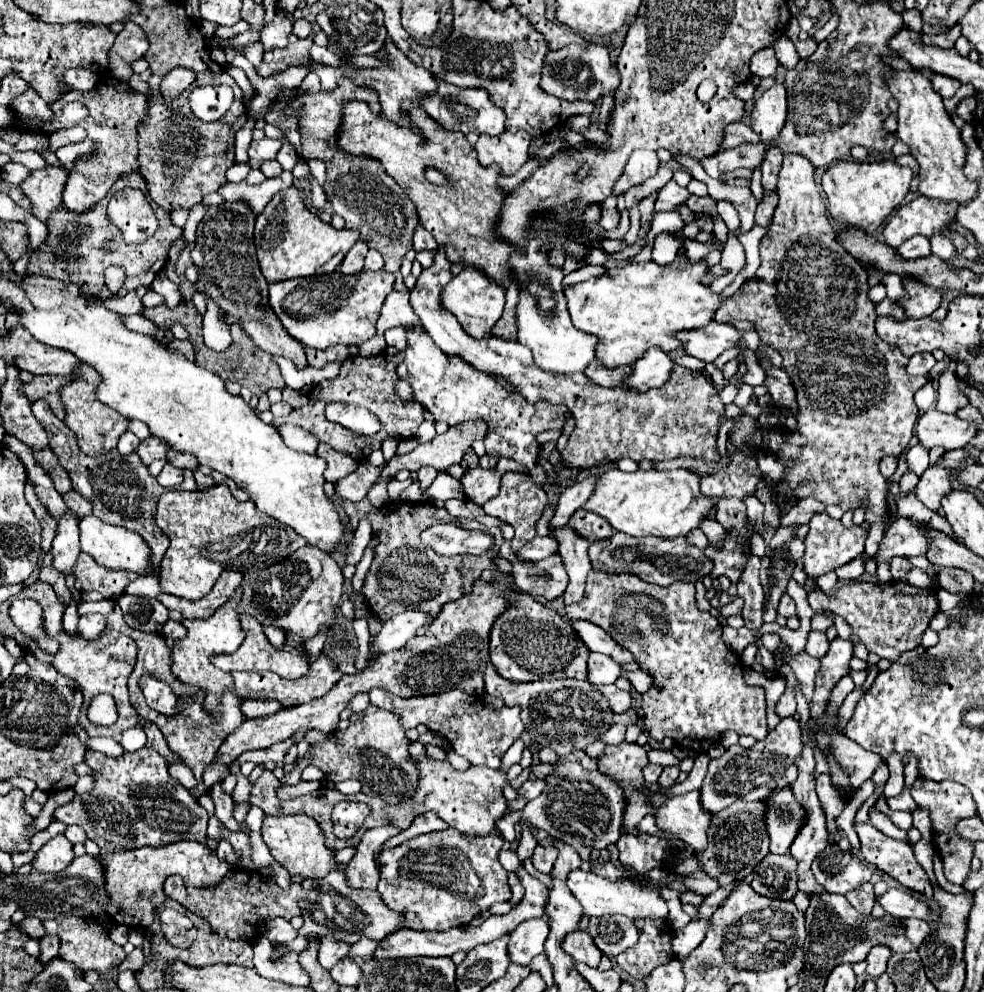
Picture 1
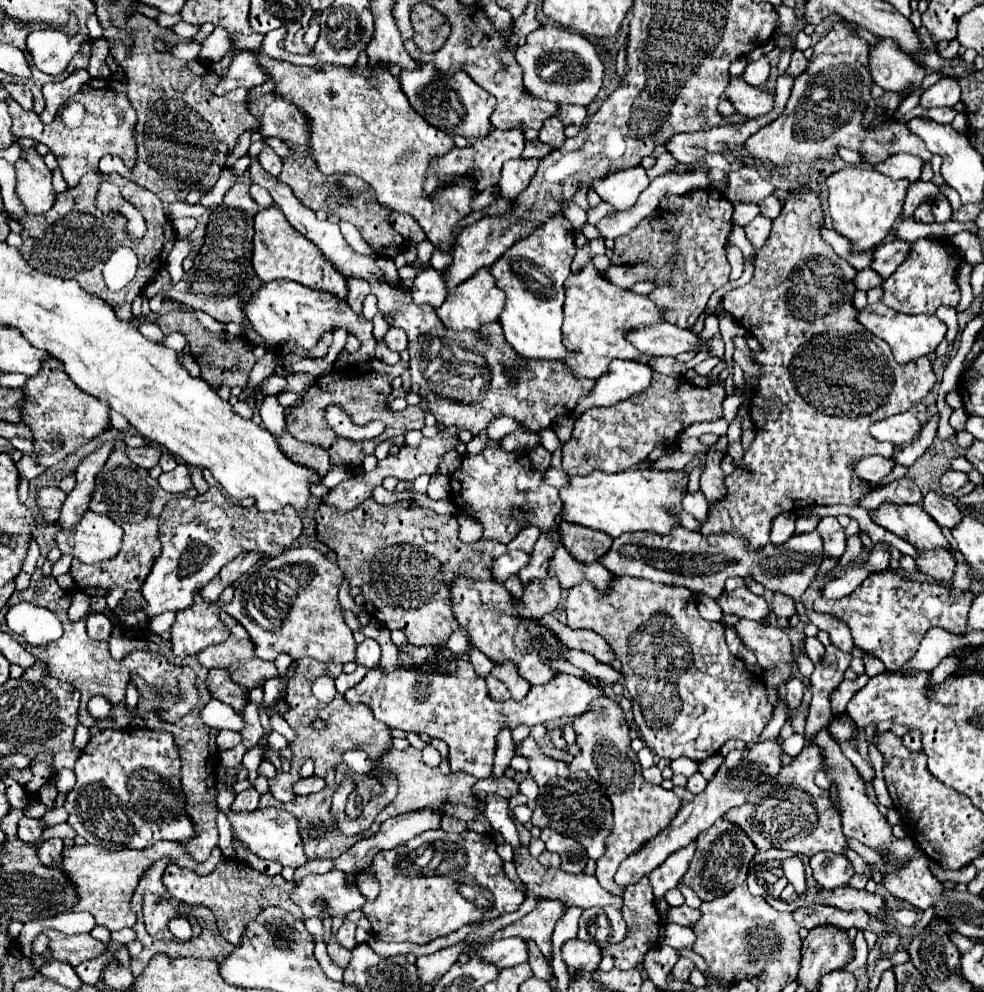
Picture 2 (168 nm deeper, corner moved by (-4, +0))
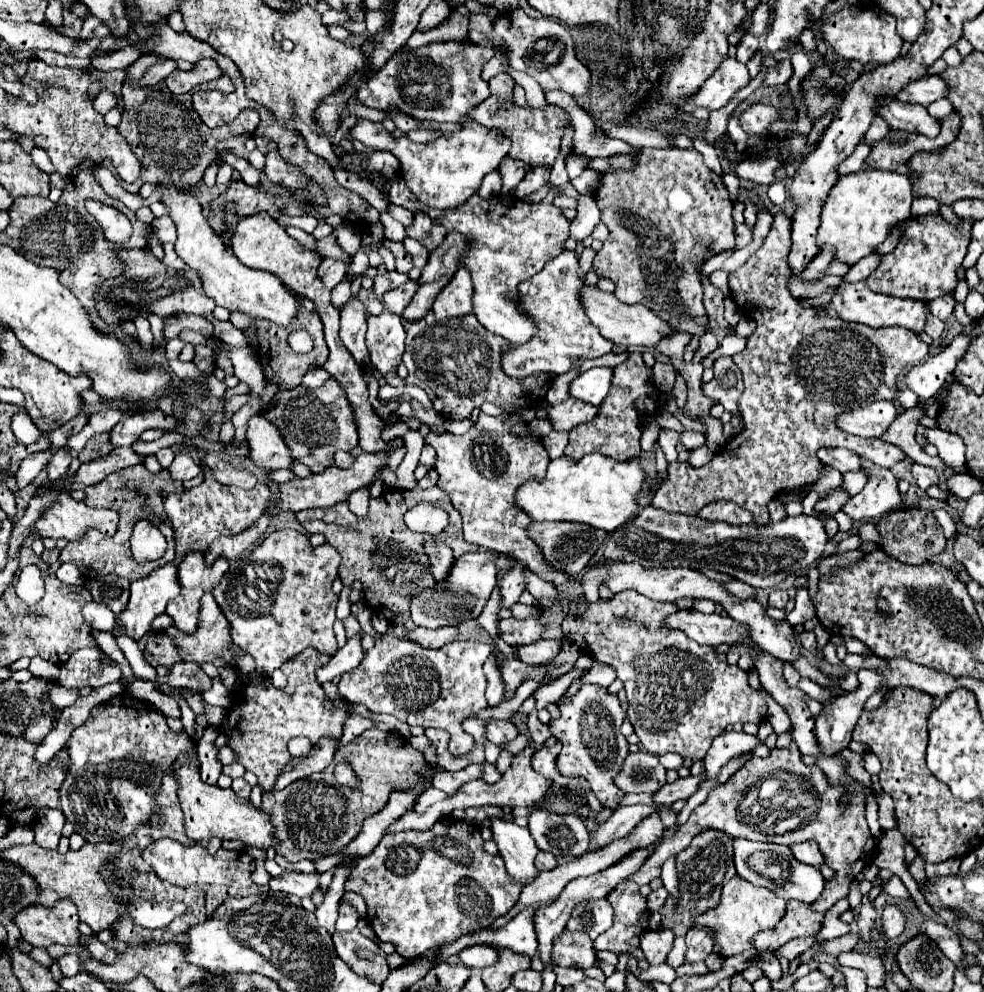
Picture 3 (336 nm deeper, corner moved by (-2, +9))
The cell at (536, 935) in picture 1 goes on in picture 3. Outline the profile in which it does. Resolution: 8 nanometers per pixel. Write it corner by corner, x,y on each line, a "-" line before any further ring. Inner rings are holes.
468,947
460,951
458,959
470,969
484,969
496,961
496,949
494,947

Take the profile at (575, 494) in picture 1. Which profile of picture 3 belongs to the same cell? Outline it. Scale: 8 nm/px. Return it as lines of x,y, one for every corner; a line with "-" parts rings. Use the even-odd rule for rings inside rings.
516,563
516,571
508,571
500,579
500,599
506,609
510,609
524,591
524,585
520,583
520,567
524,567
524,563

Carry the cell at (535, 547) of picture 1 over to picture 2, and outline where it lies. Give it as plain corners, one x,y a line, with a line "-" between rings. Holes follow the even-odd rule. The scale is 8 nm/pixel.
512,550
502,554
498,560
494,560
494,580
506,580
508,576
520,572
524,566
528,566
532,554
524,550

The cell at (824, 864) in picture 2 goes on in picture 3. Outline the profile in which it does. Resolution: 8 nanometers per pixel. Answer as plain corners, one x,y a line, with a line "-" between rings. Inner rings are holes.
816,841
792,843
792,845
790,845
790,851
792,851
794,859
798,859
800,863
814,865
816,869
818,869
820,865
824,865
824,859
822,859
822,855
820,855
820,849
818,849
818,843
816,843

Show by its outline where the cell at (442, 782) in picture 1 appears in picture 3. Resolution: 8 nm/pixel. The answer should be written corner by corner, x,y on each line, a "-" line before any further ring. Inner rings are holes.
376,727
366,729
360,737
340,747
334,761
322,773
298,779
284,787
284,791
266,791
262,795
262,809
274,825
276,853
284,855
292,863
334,855
358,835
360,823
368,815
374,815
384,807
390,791
396,791
396,787
412,787
420,771
424,771
424,761
420,759
420,751
416,751
408,739
396,733
384,733
-
342,761
354,769
354,775
360,781
356,789
336,781
334,767

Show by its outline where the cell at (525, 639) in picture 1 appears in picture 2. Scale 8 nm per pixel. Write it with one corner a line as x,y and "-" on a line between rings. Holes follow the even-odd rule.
458,580
454,584
454,616
468,630
470,642
482,650
494,664
502,664
506,660
514,662
518,674
526,678
530,684
546,684
558,676
558,672
546,666
546,660
566,662
558,650
568,650
552,630
544,628
538,620
522,618
518,612
524,610
522,600
514,600
510,592
500,582
488,580

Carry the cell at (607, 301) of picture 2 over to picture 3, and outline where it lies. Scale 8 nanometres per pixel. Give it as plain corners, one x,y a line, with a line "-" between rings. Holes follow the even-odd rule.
562,251
550,259
540,273
520,283
518,287
518,311
534,321
538,333
522,343
510,343
502,351
502,369
508,377
528,377
534,373
568,373
572,365
580,365
582,359
596,359
612,351
614,343
608,343
580,307
580,287
584,281
578,279
578,255
574,251

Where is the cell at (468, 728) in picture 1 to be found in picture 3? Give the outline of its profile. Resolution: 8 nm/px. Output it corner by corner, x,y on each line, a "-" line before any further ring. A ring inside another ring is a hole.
376,639
376,645
364,653
360,665
342,675
338,683
340,695
350,703
362,703
374,713
390,713
408,725
420,725
424,729
436,727
450,733
452,755
466,755
474,747
474,737
462,731
462,721
488,707
485,697
487,680
482,671
484,661
494,651
492,643
482,641
452,641
440,649
422,649
416,643
404,643
404,639

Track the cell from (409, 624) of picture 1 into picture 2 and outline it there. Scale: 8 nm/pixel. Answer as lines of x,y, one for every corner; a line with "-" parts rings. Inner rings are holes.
366,638
362,644
358,644
356,664
364,664
368,668
374,668
378,662
380,662
380,646
376,640

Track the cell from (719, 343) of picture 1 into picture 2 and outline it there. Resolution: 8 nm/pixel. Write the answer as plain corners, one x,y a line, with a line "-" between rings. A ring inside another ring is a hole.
652,324
630,332
630,342
644,354
652,356
678,356
690,350
706,350
708,342
700,340
692,328
680,328
674,324

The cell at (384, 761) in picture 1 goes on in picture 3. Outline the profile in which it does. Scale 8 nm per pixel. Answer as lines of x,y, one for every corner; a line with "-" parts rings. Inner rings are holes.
308,647
284,663
282,669
288,677
286,687
278,689
268,683
268,677
264,677
264,685
248,681
236,693
232,691
234,701
230,709
226,709
226,719
220,725
220,733
226,735
228,747
236,753
236,761
258,777
258,785
264,791
272,789
280,767
288,761
288,741
292,737
304,735
310,743
316,743
316,739
324,735
332,735
334,739
342,737
342,723
348,717
348,707
340,701
328,701
324,689
314,679
316,667
322,667
328,659
328,655

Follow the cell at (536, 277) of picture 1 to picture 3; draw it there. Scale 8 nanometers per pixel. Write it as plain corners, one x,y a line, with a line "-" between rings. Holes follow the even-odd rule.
570,183
550,190
542,203
526,203
512,195
494,195
488,199
472,195
454,211
442,213
434,219
434,223
446,227
448,233
454,231
466,237
468,249
460,253
458,263
472,275
474,315
488,331
508,339
510,343
524,343
536,333
536,325
532,323
532,319
516,313
514,303
518,303
518,283
530,279
552,257
560,255
562,245
568,239
570,221
562,215
562,209
552,205
558,191
567,197
580,195

